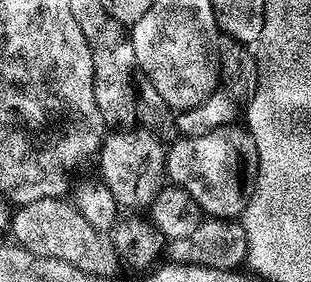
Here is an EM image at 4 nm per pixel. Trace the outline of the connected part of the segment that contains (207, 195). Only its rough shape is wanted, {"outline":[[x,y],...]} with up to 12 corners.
{"outline":[[238,123],[166,149],[165,176],[208,217],[242,217],[257,146]]}

